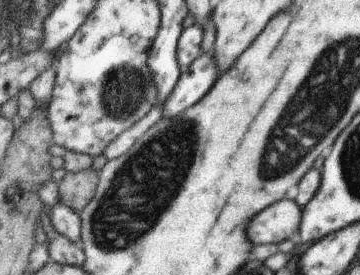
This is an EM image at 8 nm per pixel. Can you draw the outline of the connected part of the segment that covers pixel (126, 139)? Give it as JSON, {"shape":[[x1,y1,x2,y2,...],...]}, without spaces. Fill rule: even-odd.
{"shape":[[158,103,142,120,136,122,132,128,124,130,118,138,114,138,114,141,108,144,108,148,102,154,106,160,110,161,123,156,150,127,162,119,165,103]]}

